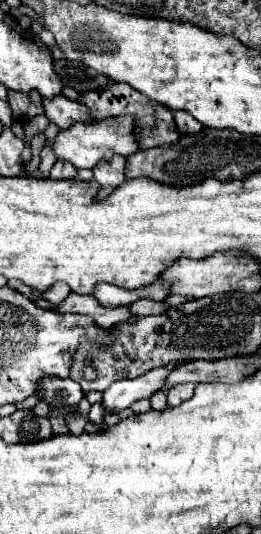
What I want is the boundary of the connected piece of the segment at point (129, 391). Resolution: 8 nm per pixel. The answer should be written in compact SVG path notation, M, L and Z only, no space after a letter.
M174 361L170 365L152 369L148 373L144 373L142 377L136 379L122 379L122 381L114 381L106 391L104 391L104 409L110 411L122 411L126 407L130 407L134 401L138 399L150 399L154 393L164 391L166 389L166 377L172 369L176 369L178 365L182 365L184 361Z

